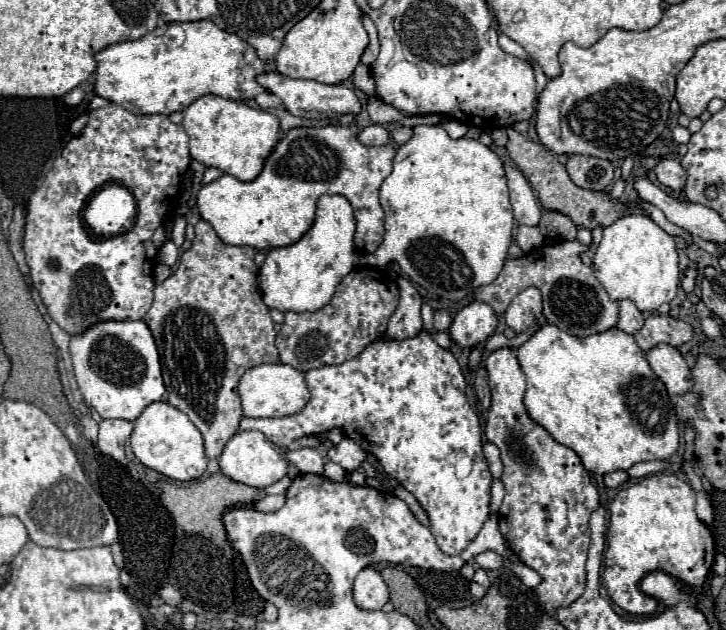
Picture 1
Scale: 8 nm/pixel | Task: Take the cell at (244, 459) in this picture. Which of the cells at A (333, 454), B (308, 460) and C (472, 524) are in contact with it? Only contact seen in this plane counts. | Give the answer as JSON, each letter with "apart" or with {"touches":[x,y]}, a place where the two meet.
{"A":"apart","B":{"touches":[286,457]},"C":{"touches":[265,437]}}

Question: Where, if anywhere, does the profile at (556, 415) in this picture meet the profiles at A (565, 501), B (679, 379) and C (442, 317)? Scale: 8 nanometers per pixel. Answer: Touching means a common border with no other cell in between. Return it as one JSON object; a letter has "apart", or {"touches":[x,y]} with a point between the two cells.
{"A":{"touches":[541,424]},"B":{"touches":[656,375]},"C":"apart"}

